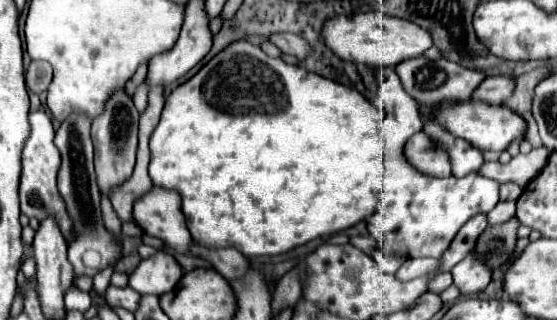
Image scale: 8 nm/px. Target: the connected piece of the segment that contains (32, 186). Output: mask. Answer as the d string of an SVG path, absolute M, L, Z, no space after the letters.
M44 111L30 113L30 127L32 133L22 151L22 175L20 175L20 209L26 217L36 217L38 221L46 219L48 215L56 217L62 233L70 239L70 217L62 203L62 197L56 189L56 173L60 167L60 151L54 145L54 127L50 117Z

